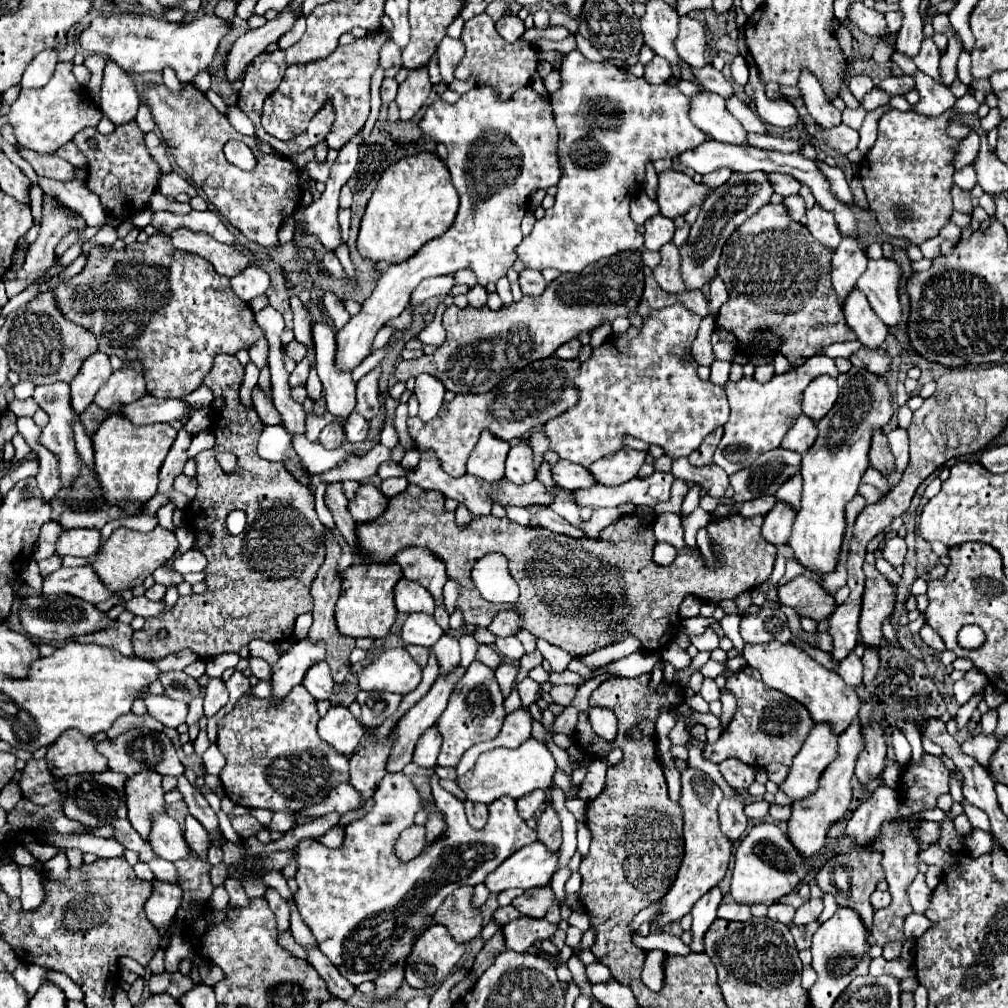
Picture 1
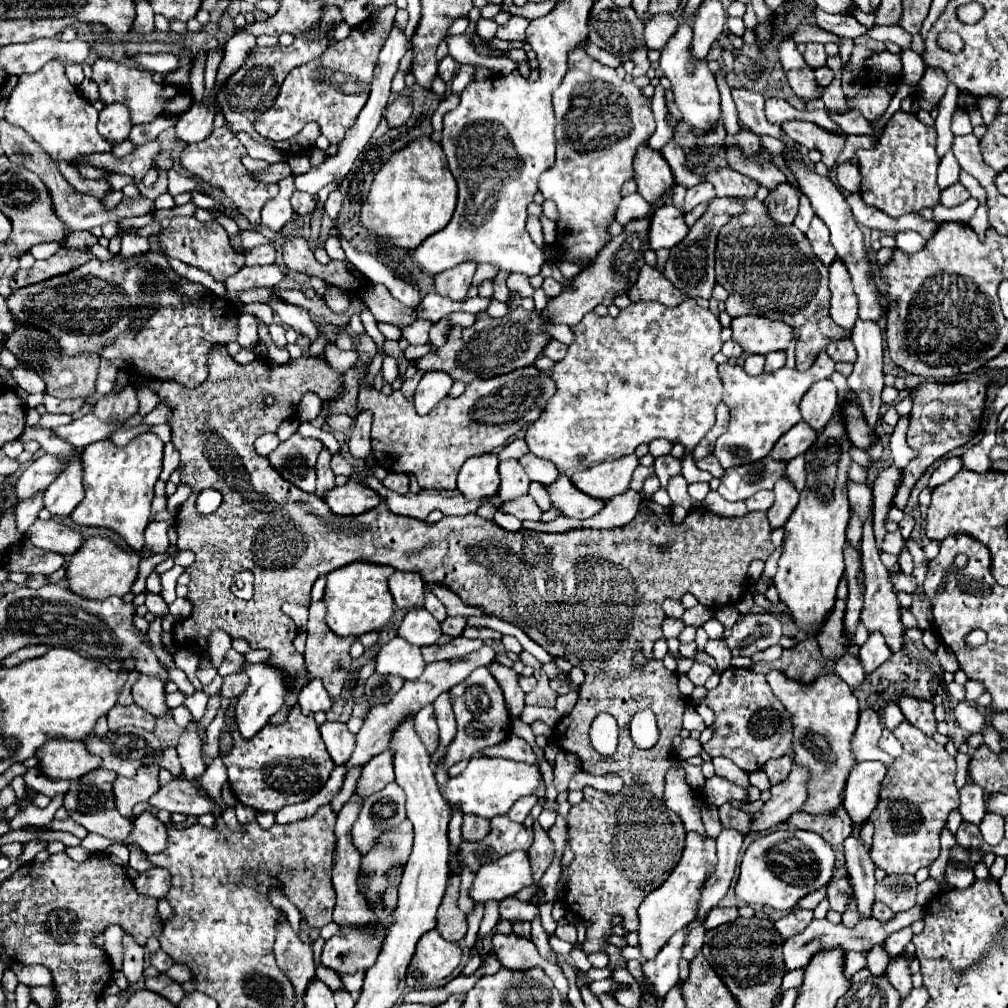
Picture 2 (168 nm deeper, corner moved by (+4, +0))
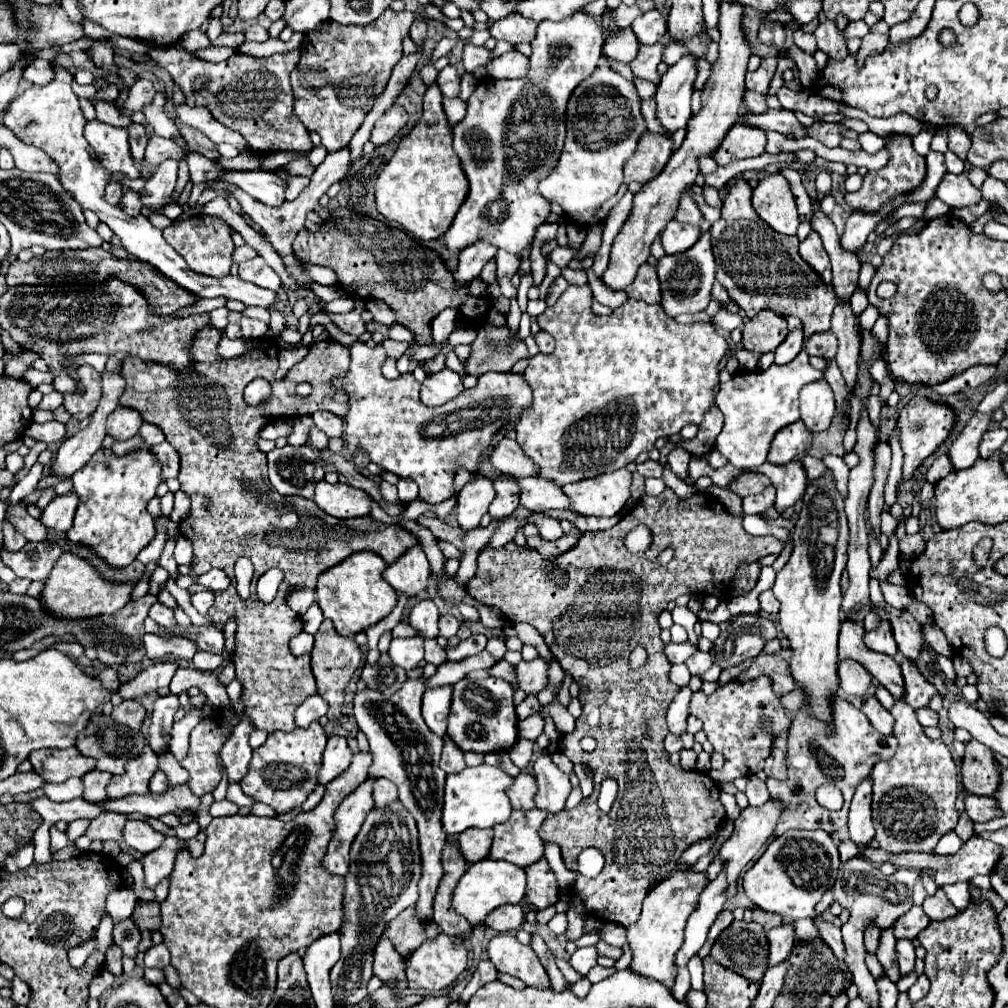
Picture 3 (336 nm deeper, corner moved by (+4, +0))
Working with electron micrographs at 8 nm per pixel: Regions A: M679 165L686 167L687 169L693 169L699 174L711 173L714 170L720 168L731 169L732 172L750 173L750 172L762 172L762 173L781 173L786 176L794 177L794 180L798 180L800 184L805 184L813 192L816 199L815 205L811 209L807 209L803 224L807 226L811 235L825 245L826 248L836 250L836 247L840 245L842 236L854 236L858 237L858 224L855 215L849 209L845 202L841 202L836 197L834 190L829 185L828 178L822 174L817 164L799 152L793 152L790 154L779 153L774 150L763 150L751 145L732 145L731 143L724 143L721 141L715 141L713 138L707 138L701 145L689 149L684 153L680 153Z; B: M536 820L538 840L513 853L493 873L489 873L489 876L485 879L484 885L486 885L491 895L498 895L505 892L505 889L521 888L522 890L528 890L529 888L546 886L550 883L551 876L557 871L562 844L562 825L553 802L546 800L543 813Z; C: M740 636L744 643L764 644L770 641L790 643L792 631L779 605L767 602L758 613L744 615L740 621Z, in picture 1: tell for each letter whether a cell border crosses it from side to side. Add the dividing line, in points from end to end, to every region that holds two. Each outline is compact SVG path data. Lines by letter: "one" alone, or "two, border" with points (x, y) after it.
A: two, border (817, 204), (833, 214), (837, 230), (842, 235)
B: two, border (538, 840), (541, 840), (551, 850), (559, 850)
C: one

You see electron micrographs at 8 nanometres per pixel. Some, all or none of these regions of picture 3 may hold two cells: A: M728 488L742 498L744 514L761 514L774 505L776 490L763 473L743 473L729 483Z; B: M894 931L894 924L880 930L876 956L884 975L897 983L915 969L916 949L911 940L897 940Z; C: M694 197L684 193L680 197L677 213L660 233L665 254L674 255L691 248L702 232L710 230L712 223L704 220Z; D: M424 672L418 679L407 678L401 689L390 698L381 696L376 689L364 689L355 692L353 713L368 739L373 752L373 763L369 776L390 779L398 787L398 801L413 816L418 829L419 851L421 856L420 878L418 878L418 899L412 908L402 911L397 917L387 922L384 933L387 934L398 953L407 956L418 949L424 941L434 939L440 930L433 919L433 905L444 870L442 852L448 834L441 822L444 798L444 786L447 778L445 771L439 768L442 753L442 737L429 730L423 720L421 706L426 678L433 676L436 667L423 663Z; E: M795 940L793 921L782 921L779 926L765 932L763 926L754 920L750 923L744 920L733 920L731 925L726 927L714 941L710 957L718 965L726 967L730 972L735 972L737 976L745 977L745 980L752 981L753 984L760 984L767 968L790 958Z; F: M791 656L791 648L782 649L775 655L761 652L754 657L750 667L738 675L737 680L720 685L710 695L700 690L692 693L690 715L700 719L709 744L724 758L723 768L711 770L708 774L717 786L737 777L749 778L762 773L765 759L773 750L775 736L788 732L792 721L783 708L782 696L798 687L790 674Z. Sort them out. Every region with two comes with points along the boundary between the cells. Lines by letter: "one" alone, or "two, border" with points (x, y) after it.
A: two, border (771, 486), (766, 487), (761, 492), (749, 494), (742, 498)
B: two, border (898, 940), (895, 943), (895, 959), (900, 977)
C: two, border (674, 218), (684, 222), (695, 223), (701, 232)
D: two, border (413, 907), (413, 915), (420, 923), (432, 922)
E: two, border (767, 932), (768, 963), (770, 965)
F: two, border (737, 680), (745, 681), (764, 674), (770, 679), (773, 688), (782, 695)

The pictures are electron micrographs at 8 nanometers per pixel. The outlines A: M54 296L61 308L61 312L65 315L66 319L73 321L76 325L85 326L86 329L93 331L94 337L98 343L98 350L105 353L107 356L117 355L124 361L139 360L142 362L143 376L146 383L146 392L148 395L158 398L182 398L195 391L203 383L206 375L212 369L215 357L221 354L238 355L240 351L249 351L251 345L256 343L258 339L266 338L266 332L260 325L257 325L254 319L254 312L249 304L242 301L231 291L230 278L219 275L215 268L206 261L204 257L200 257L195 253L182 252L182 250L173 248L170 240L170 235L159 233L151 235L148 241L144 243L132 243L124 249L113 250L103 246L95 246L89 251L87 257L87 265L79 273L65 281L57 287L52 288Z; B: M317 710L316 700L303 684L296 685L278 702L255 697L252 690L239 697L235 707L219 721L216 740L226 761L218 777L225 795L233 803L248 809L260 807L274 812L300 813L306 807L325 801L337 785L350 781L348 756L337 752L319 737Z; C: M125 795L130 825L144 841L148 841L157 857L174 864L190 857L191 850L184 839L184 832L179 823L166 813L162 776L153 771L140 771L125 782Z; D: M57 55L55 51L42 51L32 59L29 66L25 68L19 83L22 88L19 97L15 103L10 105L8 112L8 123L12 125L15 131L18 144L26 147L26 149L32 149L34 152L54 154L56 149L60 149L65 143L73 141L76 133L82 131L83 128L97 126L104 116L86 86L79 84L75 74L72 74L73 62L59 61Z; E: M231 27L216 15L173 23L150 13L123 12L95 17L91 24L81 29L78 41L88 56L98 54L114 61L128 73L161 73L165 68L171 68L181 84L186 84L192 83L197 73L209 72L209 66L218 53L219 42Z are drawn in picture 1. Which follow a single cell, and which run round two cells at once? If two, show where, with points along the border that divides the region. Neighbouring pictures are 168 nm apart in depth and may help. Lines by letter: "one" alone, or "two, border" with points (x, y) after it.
A: one
B: one
C: two, border (165, 812), (158, 813), (152, 819), (147, 837), (148, 840)
D: two, border (58, 60), (54, 71), (45, 84), (39, 87), (22, 88)
E: one

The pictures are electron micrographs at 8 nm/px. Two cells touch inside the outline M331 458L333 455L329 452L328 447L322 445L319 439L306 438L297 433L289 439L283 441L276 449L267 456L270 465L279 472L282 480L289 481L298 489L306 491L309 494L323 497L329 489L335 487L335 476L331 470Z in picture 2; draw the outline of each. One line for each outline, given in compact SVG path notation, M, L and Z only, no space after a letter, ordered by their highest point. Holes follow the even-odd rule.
M297 433L293 434L289 439L283 441L276 449L267 456L270 465L279 472L282 480L289 481L298 489L314 494L316 490L316 460L322 448L322 442L319 439L306 438Z
M322 445L319 456L316 460L316 490L314 495L323 497L328 493L329 489L335 487L335 476L331 470L331 458L333 455L329 452L328 447Z

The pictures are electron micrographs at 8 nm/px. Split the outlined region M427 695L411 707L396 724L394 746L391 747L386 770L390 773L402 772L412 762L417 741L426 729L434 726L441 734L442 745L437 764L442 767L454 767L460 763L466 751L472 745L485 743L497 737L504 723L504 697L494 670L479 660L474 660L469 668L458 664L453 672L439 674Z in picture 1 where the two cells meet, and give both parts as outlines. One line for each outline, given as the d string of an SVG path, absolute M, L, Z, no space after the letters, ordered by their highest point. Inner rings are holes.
M474 660L457 682L445 711L434 724L436 731L442 737L437 760L439 766L456 768L460 759L472 745L491 741L500 733L506 714L503 710L503 693L495 678L494 670L483 662Z
M458 664L453 668L453 672L446 674L439 674L433 686L429 689L427 695L416 703L414 707L411 707L404 717L401 717L399 723L396 724L396 736L394 738L394 746L391 747L389 760L387 760L386 770L390 773L402 772L404 767L412 762L413 752L417 741L423 736L426 729L434 726L438 717L441 716L448 705L449 697L453 693L457 682L461 676L465 674L466 668L463 665Z

